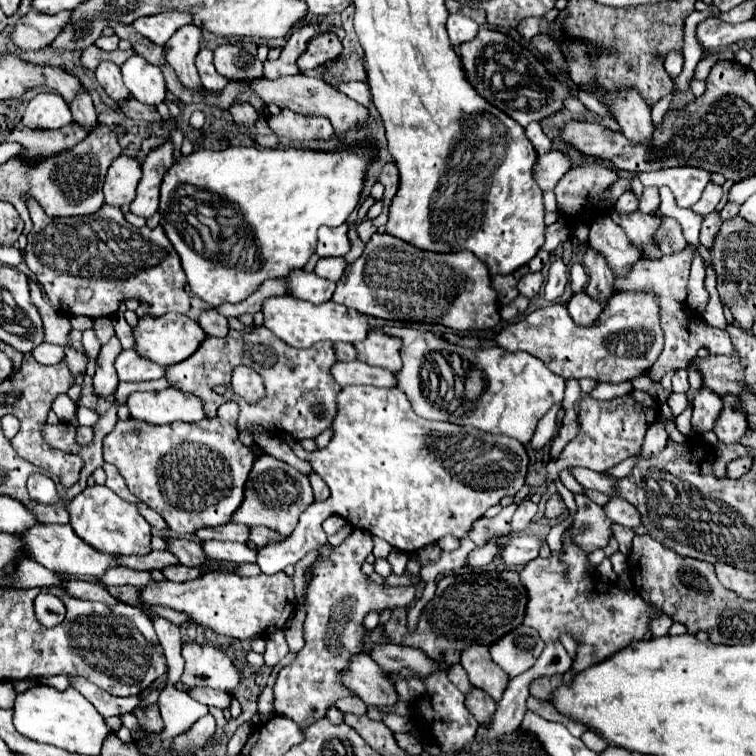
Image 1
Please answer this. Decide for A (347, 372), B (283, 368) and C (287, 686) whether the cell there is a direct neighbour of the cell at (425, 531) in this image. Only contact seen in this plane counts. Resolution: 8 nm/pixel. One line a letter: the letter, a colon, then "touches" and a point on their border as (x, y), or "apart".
A: touches (370, 385)
B: touches (337, 407)
C: touches (365, 530)

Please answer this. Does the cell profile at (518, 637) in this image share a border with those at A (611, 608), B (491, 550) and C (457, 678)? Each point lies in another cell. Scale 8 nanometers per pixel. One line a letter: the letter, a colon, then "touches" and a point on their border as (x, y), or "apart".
A: touches (536, 631)
B: apart
C: apart

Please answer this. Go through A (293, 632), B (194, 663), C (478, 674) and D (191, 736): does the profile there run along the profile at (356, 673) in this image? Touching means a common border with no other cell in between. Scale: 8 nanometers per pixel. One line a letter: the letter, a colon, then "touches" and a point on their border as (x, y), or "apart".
A: apart
B: apart
C: apart
D: apart

